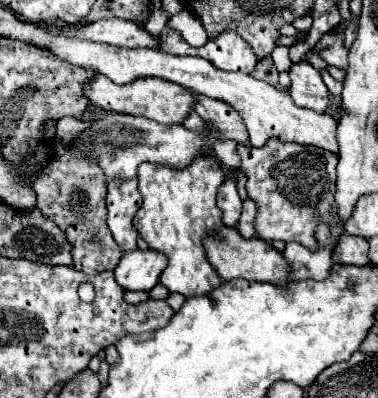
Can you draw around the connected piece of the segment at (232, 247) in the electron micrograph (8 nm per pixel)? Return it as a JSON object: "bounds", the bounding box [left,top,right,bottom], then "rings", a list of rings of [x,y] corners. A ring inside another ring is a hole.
{"bounds":[204,228,290,286],"rings":[[[216,228],[214,236],[206,236],[204,240],[204,250],[206,258],[212,264],[212,268],[218,272],[222,280],[232,280],[232,278],[244,278],[244,280],[254,280],[254,282],[272,282],[276,286],[284,286],[288,282],[290,268],[286,268],[286,260],[280,252],[272,248],[272,244],[260,240],[260,238],[242,238],[236,228]]]}

